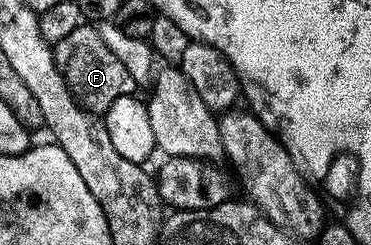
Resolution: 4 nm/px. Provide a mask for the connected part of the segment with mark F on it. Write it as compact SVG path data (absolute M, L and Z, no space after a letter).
M84 24L76 28L76 32L64 36L64 40L53 43L52 49L54 63L64 76L68 88L74 93L74 99L90 114L105 115L106 110L112 108L112 104L120 96L135 93L136 85L132 76L93 25Z

